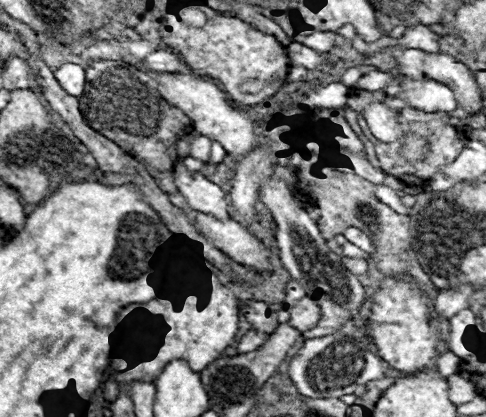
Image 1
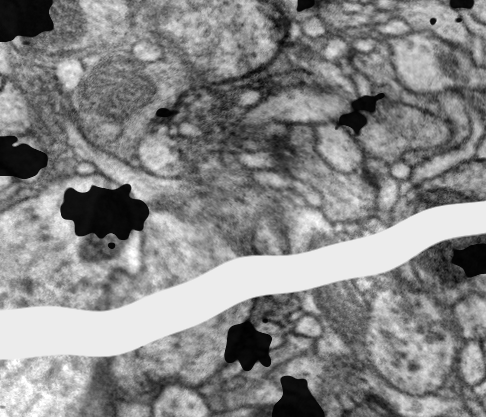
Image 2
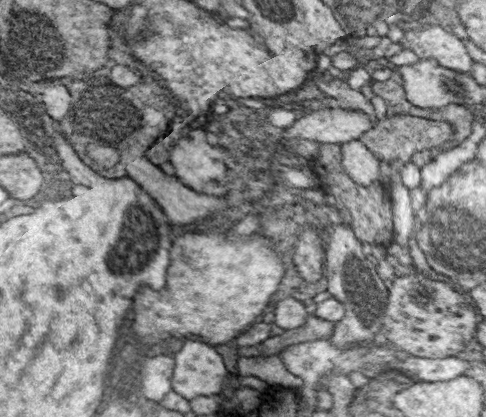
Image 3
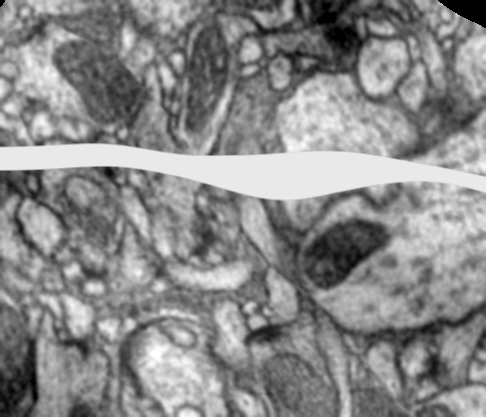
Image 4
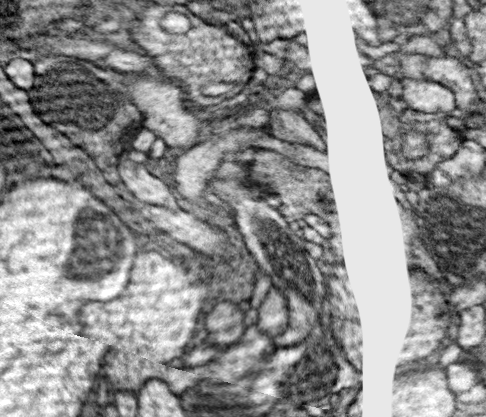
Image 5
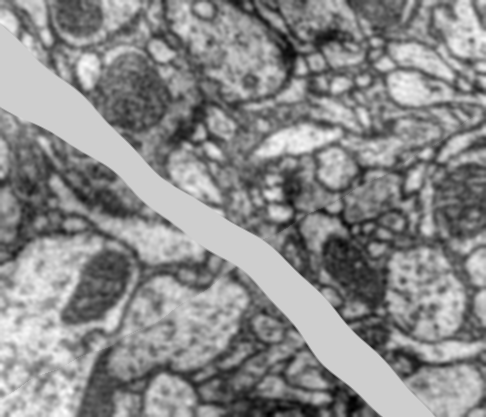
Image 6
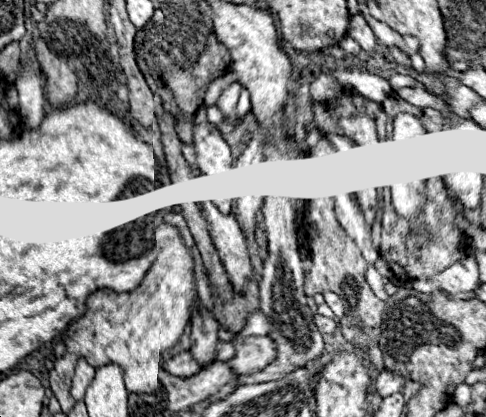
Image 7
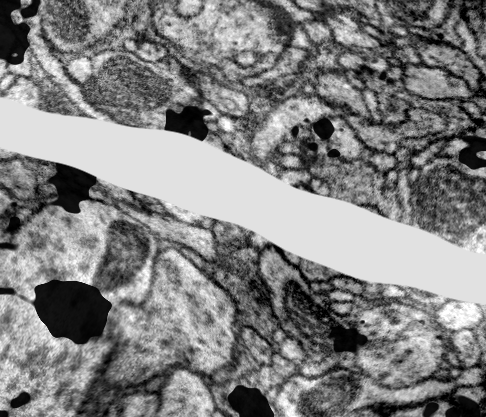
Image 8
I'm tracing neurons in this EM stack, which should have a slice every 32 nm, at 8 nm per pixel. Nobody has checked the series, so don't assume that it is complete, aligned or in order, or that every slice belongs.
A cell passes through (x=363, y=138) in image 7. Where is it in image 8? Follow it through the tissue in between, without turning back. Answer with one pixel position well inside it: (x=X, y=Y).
(x=336, y=90)

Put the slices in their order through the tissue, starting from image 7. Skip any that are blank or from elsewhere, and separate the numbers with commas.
7, 1, 5, 4, 8, 6, 2, 3

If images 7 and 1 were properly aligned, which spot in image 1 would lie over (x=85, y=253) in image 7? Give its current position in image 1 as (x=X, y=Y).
(x=98, y=280)

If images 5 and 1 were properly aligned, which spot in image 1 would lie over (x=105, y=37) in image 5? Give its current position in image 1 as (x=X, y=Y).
(x=141, y=38)

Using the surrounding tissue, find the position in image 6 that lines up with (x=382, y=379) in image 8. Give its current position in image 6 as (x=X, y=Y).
(x=410, y=331)

